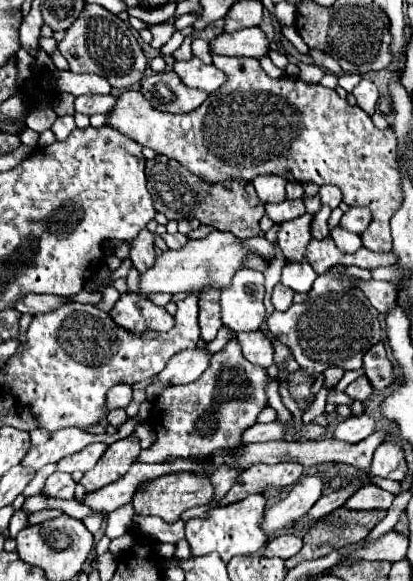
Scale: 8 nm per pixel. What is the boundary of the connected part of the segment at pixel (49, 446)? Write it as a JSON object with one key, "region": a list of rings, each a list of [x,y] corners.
{"region":[[[130,418],[124,423],[118,434],[93,434],[81,429],[61,429],[61,433],[41,433],[41,429],[31,431],[31,447],[27,455],[23,457],[23,465],[27,469],[39,471],[43,465],[57,463],[59,459],[79,453],[91,443],[104,442],[107,445],[117,440],[130,436],[139,422],[135,418]]]}

